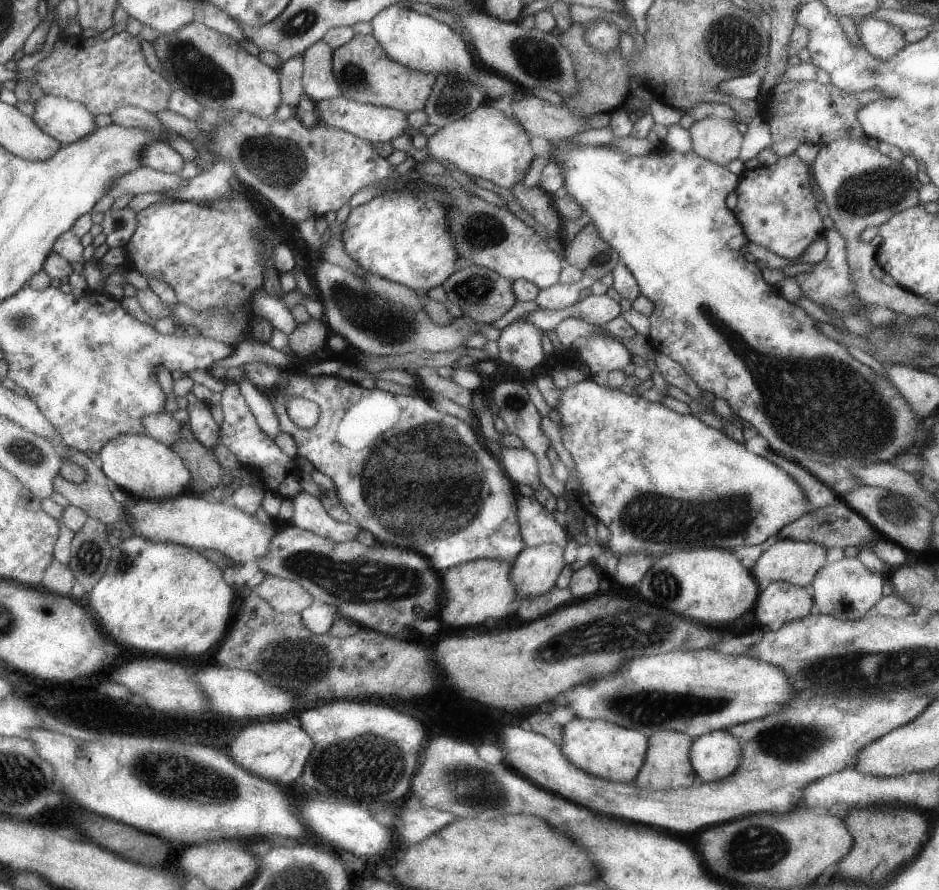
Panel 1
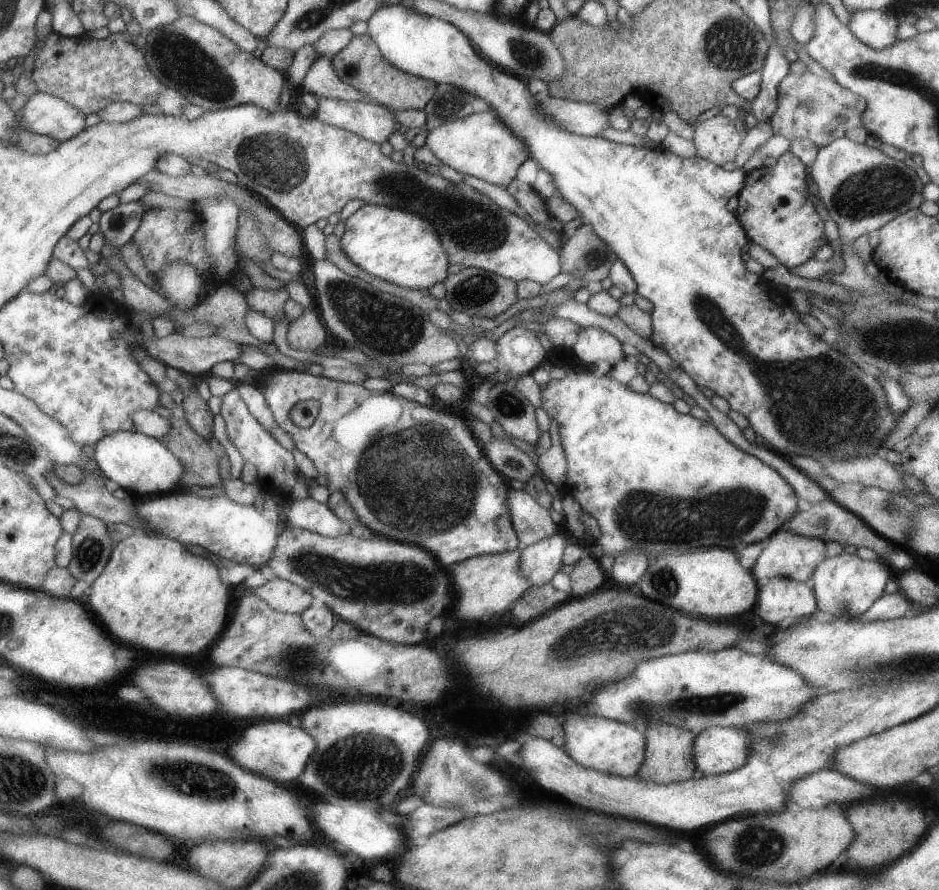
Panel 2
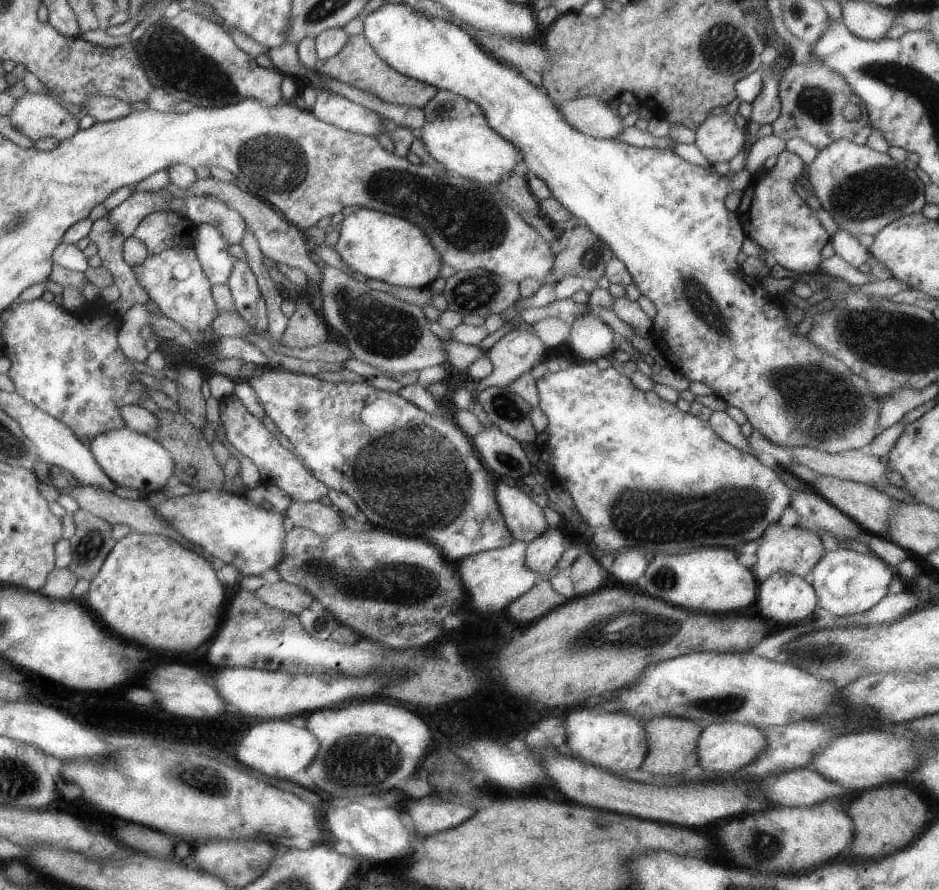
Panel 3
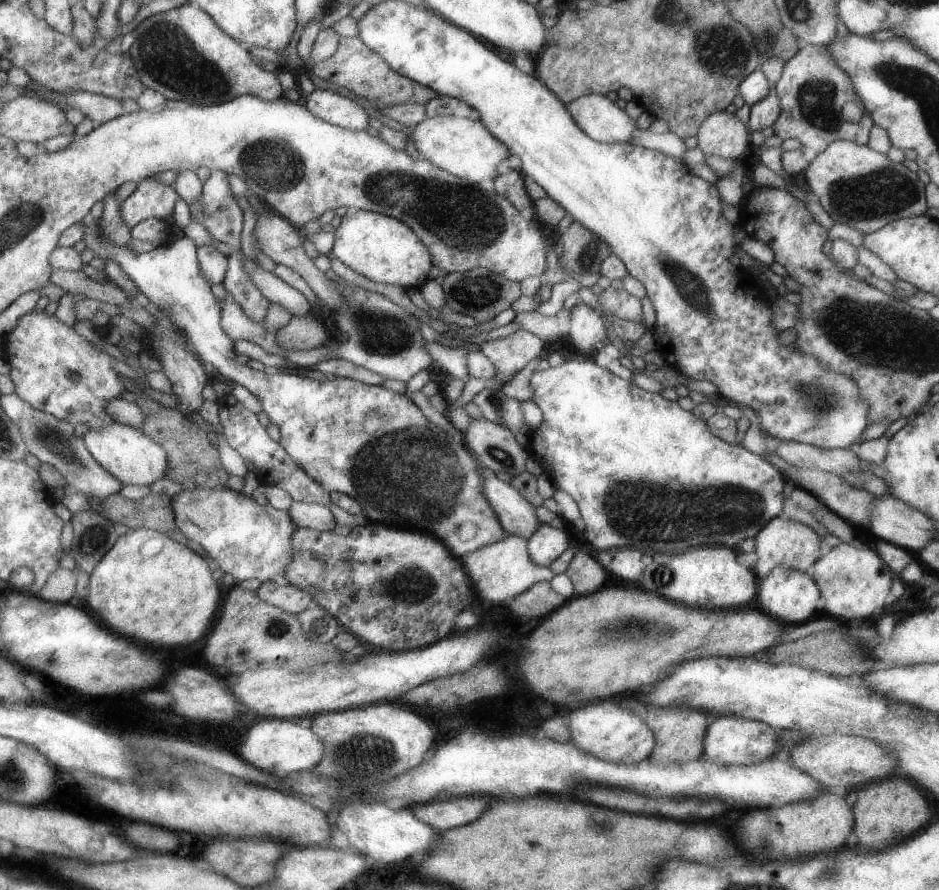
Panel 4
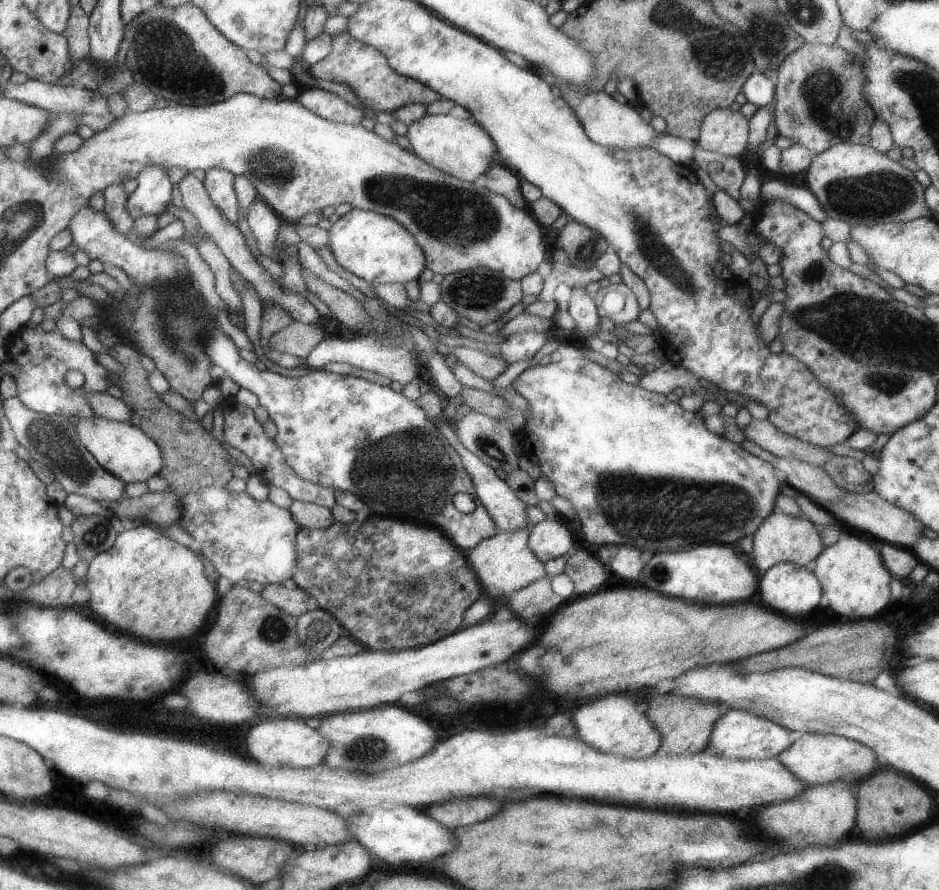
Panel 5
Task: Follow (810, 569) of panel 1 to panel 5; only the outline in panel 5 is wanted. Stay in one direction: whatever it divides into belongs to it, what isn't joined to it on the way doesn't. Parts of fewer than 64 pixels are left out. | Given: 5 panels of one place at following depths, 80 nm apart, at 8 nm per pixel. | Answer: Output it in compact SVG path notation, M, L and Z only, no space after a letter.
M771 511L752 534L751 564L759 577L777 563L793 563L797 568L806 568L822 549L819 528L806 517L798 519Z

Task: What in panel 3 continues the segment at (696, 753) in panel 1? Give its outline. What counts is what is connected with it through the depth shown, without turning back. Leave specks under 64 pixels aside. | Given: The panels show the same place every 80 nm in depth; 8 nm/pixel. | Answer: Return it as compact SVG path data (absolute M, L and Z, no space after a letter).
M711 723L705 725L696 740L697 766L713 773L732 773L757 758L765 748L765 736L753 724Z

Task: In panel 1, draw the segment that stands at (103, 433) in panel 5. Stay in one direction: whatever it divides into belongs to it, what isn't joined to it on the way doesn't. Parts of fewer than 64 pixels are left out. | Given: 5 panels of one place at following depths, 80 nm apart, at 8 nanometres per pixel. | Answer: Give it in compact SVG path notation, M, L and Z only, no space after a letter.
M143 434L115 436L103 444L98 456L101 461L100 469L107 479L127 495L133 494L145 500L179 496L183 494L191 478L183 460L169 446Z

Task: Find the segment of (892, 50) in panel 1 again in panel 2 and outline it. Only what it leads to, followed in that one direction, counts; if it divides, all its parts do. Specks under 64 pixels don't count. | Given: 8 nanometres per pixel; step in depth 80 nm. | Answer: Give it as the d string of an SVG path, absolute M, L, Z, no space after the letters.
M891 9L855 10L849 15L848 30L865 46L869 46L869 48L887 48L887 46L891 46L898 40L897 36L895 36L898 21Z

